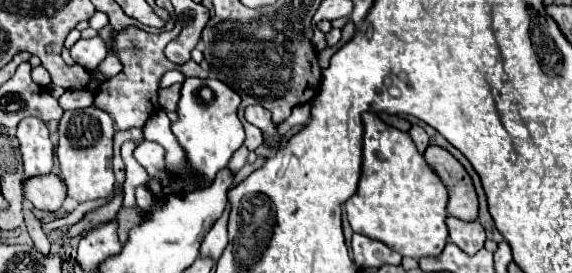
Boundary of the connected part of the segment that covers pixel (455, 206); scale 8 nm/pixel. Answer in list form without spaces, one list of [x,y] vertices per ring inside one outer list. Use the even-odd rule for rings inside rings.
[[[429,144],[423,158],[447,186],[447,192],[449,192],[447,212],[465,222],[477,220],[479,216],[477,192],[463,164],[453,154],[449,154],[445,148],[437,144]]]

